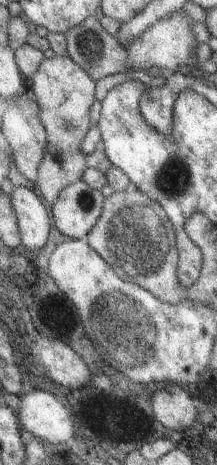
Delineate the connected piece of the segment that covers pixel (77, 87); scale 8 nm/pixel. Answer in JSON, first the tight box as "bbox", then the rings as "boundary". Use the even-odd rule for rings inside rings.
{"bbox":[26,55,95,210],"boundary":[[[66,55],[43,59],[29,79],[26,88],[37,105],[37,118],[45,131],[45,153],[36,171],[35,190],[49,210],[59,192],[77,181],[87,168],[79,149],[81,139],[90,129],[88,112],[94,102],[95,82]]]}

